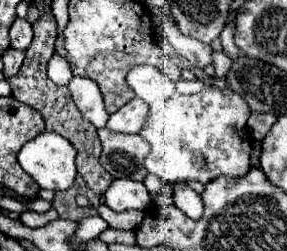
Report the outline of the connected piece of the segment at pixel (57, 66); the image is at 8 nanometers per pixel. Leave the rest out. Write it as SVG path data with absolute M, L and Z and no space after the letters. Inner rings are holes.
M53 54L53 58L49 60L49 68L47 68L47 74L51 80L55 80L59 86L65 86L73 74L71 74L71 68L67 64L67 60L59 54Z

